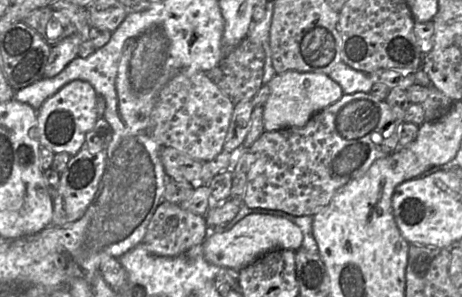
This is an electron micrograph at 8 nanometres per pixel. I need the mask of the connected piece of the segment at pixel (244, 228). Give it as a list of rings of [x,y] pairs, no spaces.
[[[249,214],[228,231],[209,233],[202,246],[207,262],[226,269],[241,270],[274,249],[297,251],[302,241],[303,234],[293,222],[268,214]]]

